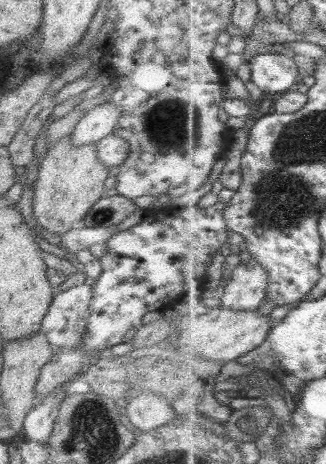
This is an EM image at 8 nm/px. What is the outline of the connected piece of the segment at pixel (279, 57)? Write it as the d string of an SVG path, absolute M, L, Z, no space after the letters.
M277 53L258 54L248 61L251 80L267 94L295 89L299 67L294 58Z

